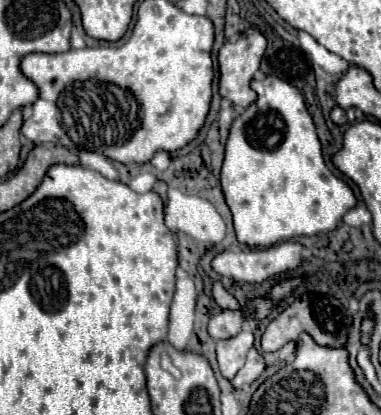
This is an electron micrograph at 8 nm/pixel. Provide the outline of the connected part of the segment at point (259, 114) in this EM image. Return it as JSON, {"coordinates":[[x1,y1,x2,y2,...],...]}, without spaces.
{"coordinates":[[264,76,262,80,254,78,250,86,256,90,258,98,240,116,236,116,230,126,220,178,226,204,234,216,238,242,252,248,272,246,294,236,314,236,318,232,334,230,342,216,354,208,356,198,352,188,334,176,324,164,322,146,302,94,292,84,276,76]]}

